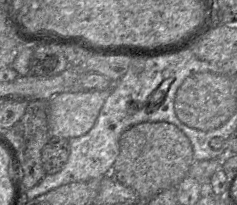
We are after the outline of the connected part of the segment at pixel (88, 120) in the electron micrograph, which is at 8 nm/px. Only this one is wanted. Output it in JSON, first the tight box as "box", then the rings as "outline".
{"box":[49,90,109,139],"outline":[[[109,90],[63,92],[49,103],[51,137],[72,139],[88,133],[94,126]]]}

